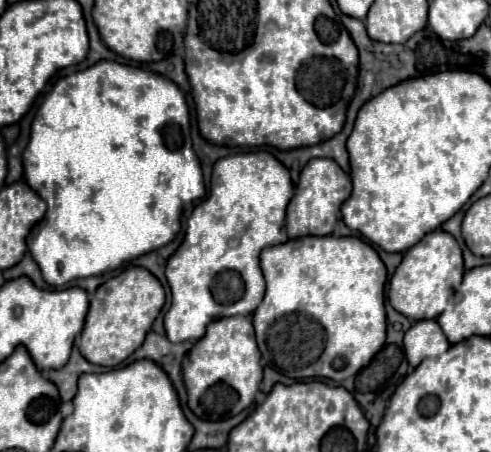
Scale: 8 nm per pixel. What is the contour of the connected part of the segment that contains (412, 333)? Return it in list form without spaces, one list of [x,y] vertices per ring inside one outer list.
[[[432,319],[416,321],[404,335],[404,351],[406,359],[412,367],[416,367],[426,357],[438,357],[450,347],[444,337],[440,325]]]

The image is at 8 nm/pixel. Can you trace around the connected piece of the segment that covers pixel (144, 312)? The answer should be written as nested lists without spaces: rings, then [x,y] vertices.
[[[130,267],[120,275],[108,279],[94,293],[94,301],[90,301],[90,311],[80,335],[80,353],[94,365],[120,365],[144,343],[144,337],[150,331],[164,303],[164,287],[144,267]]]

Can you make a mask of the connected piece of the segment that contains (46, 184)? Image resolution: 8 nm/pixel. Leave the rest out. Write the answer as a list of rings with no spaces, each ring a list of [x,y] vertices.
[[[100,61],[100,63],[96,63],[96,65],[92,65],[84,71],[76,71],[76,73],[62,77],[60,81],[54,83],[52,91],[46,95],[44,103],[40,105],[40,109],[38,109],[34,121],[32,121],[30,143],[26,145],[26,149],[22,153],[22,163],[24,163],[26,183],[48,205],[44,219],[38,221],[28,235],[28,251],[30,251],[32,259],[38,263],[44,281],[52,287],[62,287],[62,285],[66,285],[74,279],[82,279],[82,277],[102,275],[106,271],[118,269],[126,261],[132,261],[140,255],[146,255],[154,249],[168,245],[180,231],[182,205],[188,203],[188,201],[202,199],[202,195],[206,193],[200,163],[198,163],[198,157],[192,151],[190,117],[188,117],[188,105],[186,105],[184,93],[178,89],[176,83],[172,83],[170,79],[166,79],[158,73],[152,73],[152,71],[146,71],[146,69],[140,69],[140,67],[132,67],[132,65],[122,65],[122,63],[116,63],[116,61]]]

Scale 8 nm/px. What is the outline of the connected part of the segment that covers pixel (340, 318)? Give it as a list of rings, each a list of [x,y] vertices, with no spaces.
[[[300,237],[288,243],[266,247],[260,255],[266,279],[266,295],[252,315],[256,341],[266,365],[272,365],[286,377],[306,379],[324,377],[344,381],[356,375],[386,341],[384,283],[386,267],[378,253],[358,237]]]

